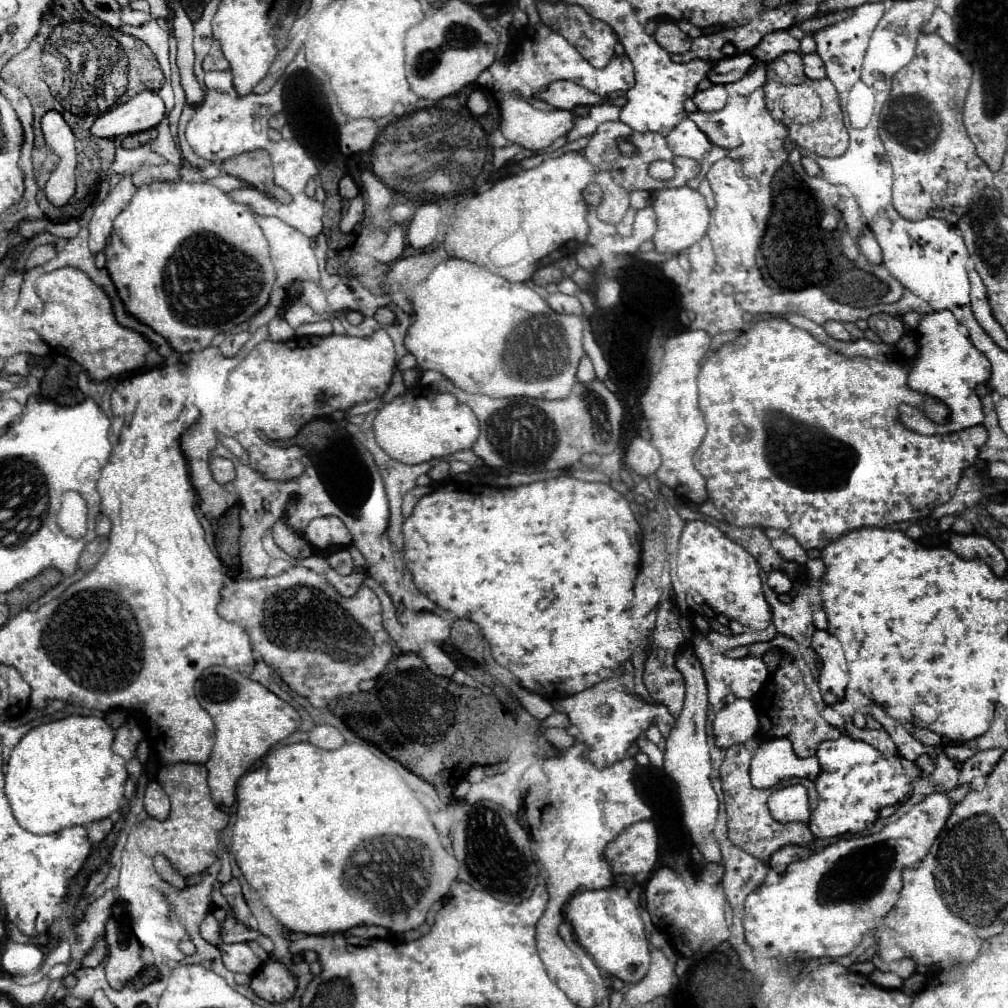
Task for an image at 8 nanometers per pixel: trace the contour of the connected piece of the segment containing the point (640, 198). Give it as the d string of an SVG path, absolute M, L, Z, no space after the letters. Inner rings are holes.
M632 191L630 193L630 203L634 209L642 209L642 207L650 207L654 201L654 195L650 191Z

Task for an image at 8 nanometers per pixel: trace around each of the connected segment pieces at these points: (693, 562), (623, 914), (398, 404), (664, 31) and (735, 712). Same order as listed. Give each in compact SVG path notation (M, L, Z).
M690 521L686 523L682 537L680 537L680 549L676 563L671 563L670 574L672 587L677 599L685 599L688 605L689 615L691 612L701 610L701 605L710 605L715 613L723 614L728 619L734 619L742 623L748 629L764 629L772 621L770 607L762 595L762 583L758 577L758 563L756 559L740 545L732 543L722 531L718 531L714 525L706 521Z
M580 891L566 905L566 919L578 943L594 957L596 965L626 983L640 981L650 967L650 935L654 930L648 911L629 897L628 891Z
M426 393L426 395L402 395L392 403L386 403L374 419L376 443L396 461L406 465L428 463L452 455L456 451L472 449L480 435L480 423L472 409L460 403L452 393Z
M662 21L654 33L654 39L668 53L686 53L690 49L690 37L682 33L674 21Z
M734 699L712 723L712 735L718 749L750 741L758 731L758 715L750 699Z

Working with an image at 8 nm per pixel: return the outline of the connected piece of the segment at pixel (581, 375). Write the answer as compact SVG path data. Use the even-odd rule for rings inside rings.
M588 355L582 357L582 361L580 361L580 365L578 365L576 379L578 379L580 383L592 383L592 379L596 379L596 375L594 375L594 367L592 367L592 361L590 361Z

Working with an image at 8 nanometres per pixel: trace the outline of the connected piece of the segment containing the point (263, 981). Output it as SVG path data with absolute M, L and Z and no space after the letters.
M274 957L262 963L258 973L254 973L250 981L250 989L268 1003L282 1003L292 999L296 987L298 987L298 977Z

